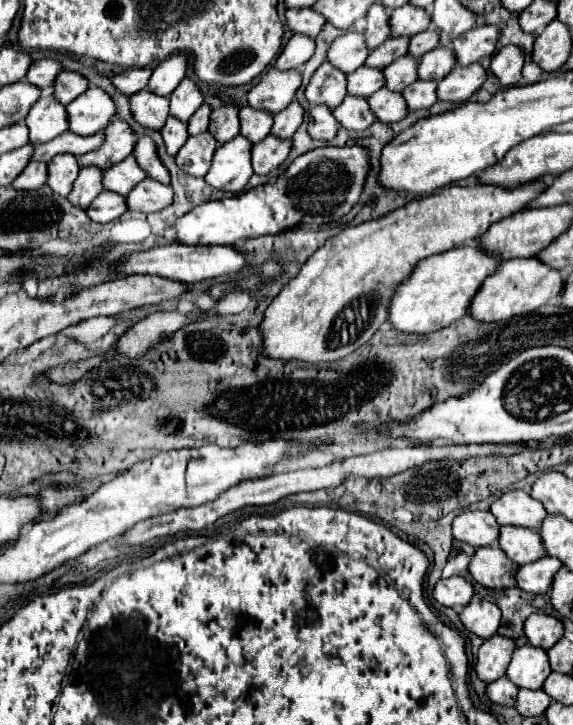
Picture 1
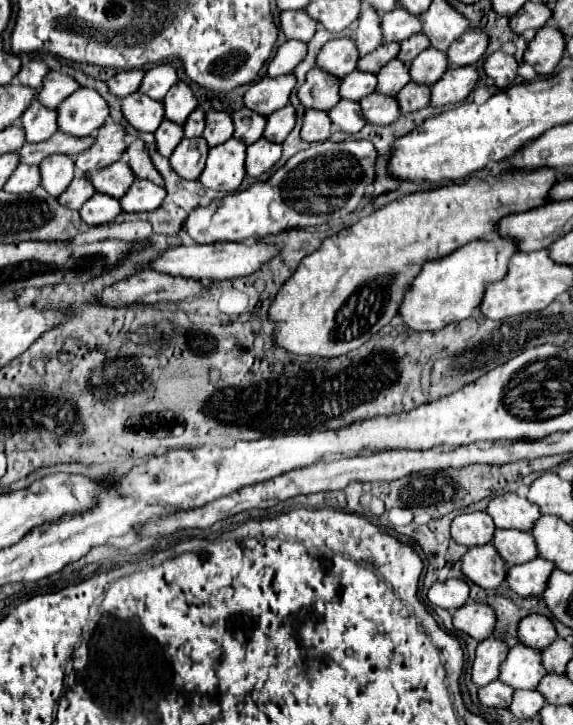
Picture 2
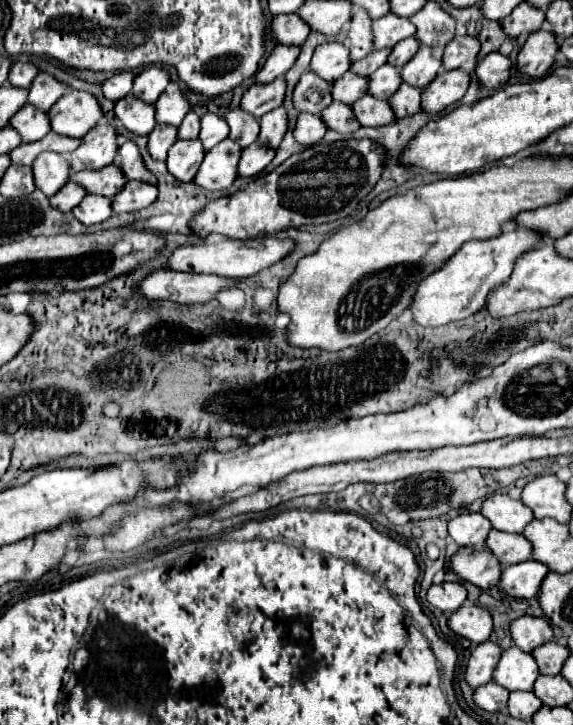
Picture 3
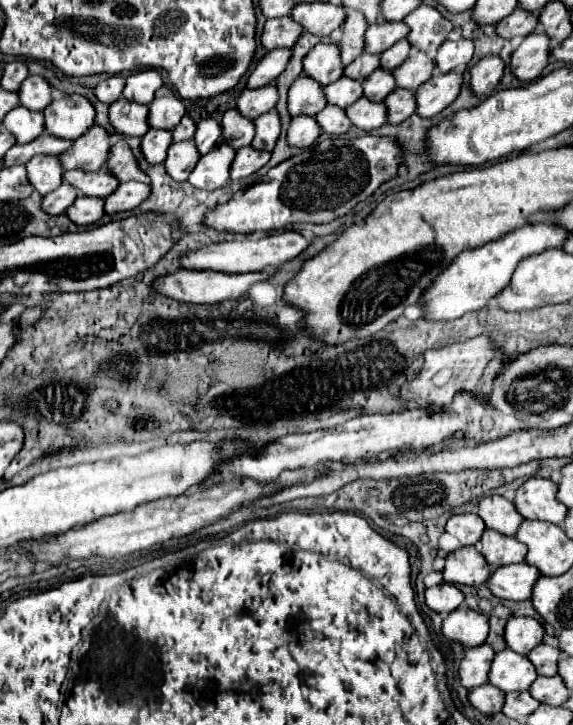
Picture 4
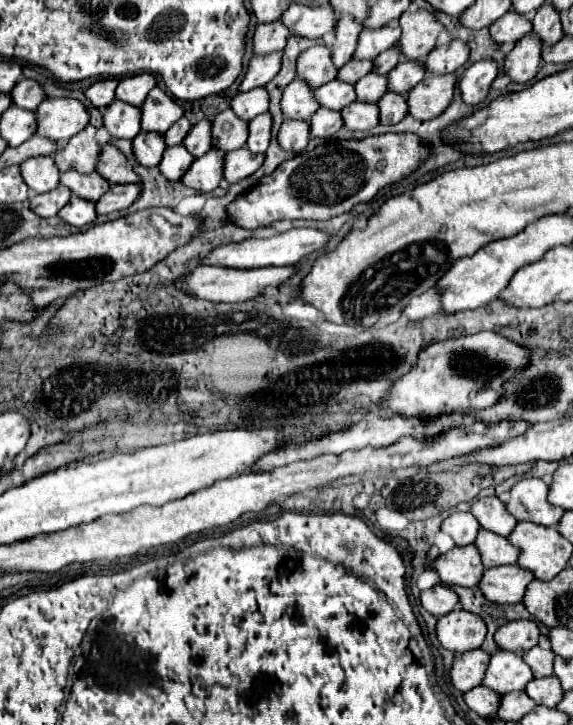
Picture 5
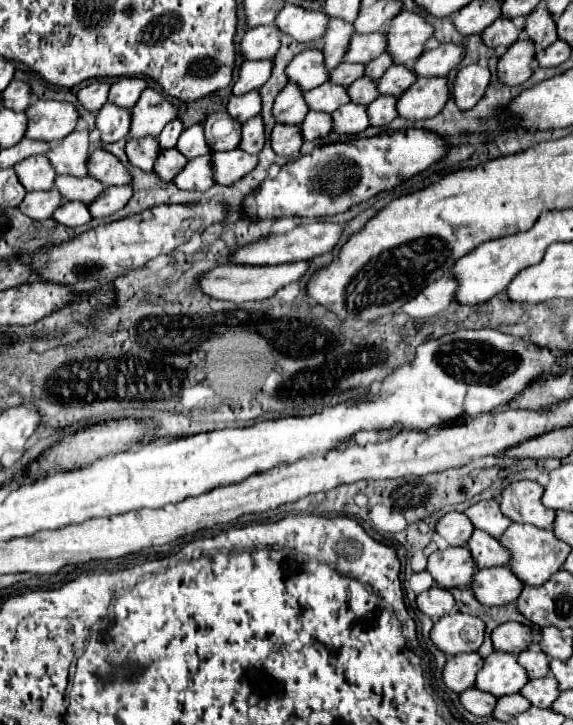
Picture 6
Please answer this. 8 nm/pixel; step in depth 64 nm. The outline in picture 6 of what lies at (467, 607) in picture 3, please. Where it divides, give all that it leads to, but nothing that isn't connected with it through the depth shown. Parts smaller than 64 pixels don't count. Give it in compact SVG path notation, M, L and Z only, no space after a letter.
M446 614L434 622L430 630L430 640L446 656L476 652L484 640L484 622L468 614Z

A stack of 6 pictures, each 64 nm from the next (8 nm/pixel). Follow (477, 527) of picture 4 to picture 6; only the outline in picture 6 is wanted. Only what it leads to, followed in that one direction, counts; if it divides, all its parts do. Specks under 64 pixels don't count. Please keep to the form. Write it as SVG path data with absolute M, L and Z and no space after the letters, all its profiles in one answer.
M448 512L436 522L436 534L450 546L464 546L472 530L472 524L468 524L468 518L462 512Z

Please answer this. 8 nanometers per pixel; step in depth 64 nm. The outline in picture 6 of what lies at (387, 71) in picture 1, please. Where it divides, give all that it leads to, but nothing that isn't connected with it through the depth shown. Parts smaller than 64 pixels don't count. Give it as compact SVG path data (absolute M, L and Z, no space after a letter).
M366 76L358 78L356 82L352 82L352 84L346 88L346 92L348 92L348 96L350 96L352 102L358 102L358 104L364 104L364 106L368 106L368 104L378 96L378 92L376 92L376 82L374 82L374 80L368 80Z

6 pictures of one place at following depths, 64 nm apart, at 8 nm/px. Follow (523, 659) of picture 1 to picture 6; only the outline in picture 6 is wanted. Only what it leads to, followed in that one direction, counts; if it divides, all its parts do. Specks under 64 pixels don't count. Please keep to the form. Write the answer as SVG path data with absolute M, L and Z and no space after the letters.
M492 652L484 658L480 672L476 674L476 688L496 698L516 694L528 682L526 672L516 662L514 654Z

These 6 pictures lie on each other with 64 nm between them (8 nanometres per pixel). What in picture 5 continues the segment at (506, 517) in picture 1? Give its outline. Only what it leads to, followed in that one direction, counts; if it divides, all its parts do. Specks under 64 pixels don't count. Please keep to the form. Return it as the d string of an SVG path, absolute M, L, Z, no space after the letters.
M496 496L480 498L472 504L470 512L472 516L476 516L484 530L490 530L500 536L508 536L508 532L512 532L512 526L516 526L516 520L512 520L512 516L504 512L504 502L500 502Z

